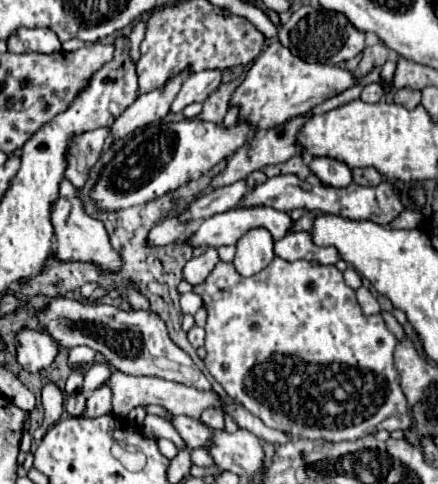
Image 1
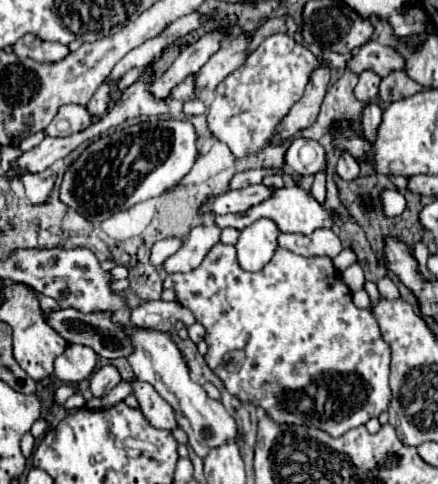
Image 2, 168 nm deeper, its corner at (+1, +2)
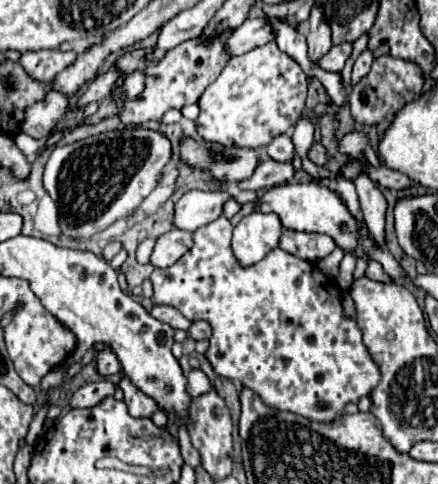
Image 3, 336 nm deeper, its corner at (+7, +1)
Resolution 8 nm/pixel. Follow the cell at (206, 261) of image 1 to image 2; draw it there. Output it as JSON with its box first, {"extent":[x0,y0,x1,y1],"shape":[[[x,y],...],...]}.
{"extent":[164,221,220,273],"shape":[[[208,221],[202,227],[194,227],[182,249],[164,261],[168,273],[188,273],[202,263],[202,257],[220,241],[220,229]]]}

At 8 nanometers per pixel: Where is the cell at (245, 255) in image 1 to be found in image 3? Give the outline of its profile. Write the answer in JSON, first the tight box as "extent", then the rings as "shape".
{"extent":[232,212,282,266],"shape":[[[252,212],[234,226],[232,250],[242,266],[260,262],[270,250],[278,246],[282,224],[276,214]]]}

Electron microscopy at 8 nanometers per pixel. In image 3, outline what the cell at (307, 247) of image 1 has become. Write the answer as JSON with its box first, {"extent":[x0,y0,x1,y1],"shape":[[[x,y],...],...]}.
{"extent":[280,230,336,262],"shape":[[[284,230],[280,238],[280,248],[308,262],[318,262],[328,256],[336,244],[326,234],[308,234],[296,230]]]}

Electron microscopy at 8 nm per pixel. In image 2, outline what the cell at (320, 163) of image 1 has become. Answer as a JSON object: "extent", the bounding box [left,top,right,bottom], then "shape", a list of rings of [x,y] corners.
{"extent":[286,139,328,175],"shape":[[[294,139],[288,153],[286,153],[286,169],[300,175],[316,175],[326,171],[328,167],[328,153],[318,141],[310,139]]]}

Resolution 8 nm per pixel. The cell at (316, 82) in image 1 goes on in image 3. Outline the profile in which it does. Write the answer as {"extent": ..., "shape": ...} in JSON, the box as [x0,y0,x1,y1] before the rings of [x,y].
{"extent":[196,42,308,148],"shape":[[[268,42],[256,50],[250,50],[248,54],[232,56],[230,62],[224,66],[222,74],[204,90],[204,94],[198,100],[200,120],[196,118],[196,132],[208,142],[220,142],[224,146],[248,146],[248,148],[266,146],[274,136],[292,130],[292,126],[296,124],[304,110],[306,90],[308,90],[306,74],[296,64],[296,60],[284,54],[276,46],[276,42]]]}

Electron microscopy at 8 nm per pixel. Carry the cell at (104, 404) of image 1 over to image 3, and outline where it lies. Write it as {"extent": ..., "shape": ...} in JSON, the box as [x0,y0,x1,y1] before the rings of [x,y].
{"extent":[96,346,120,376],"shape":[[[106,346],[104,350],[98,352],[98,356],[96,356],[96,364],[98,364],[98,372],[104,374],[104,376],[116,374],[116,372],[120,370],[120,360],[118,360],[118,356],[112,352],[110,346]]]}

